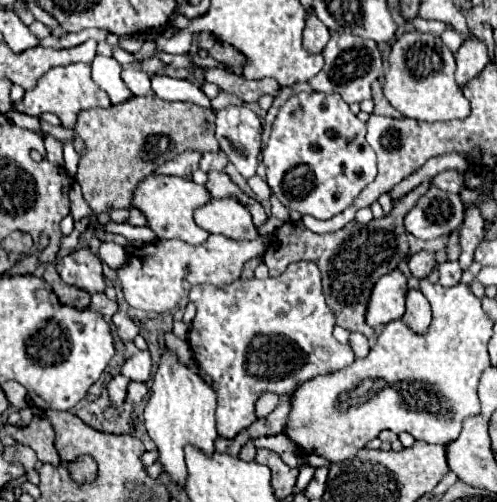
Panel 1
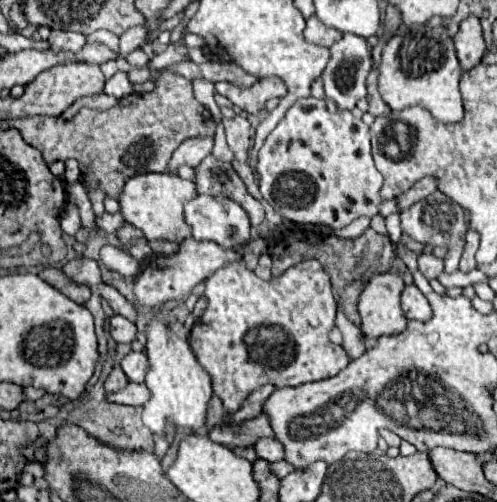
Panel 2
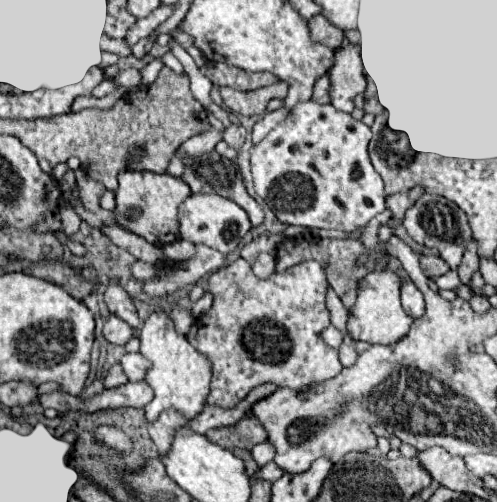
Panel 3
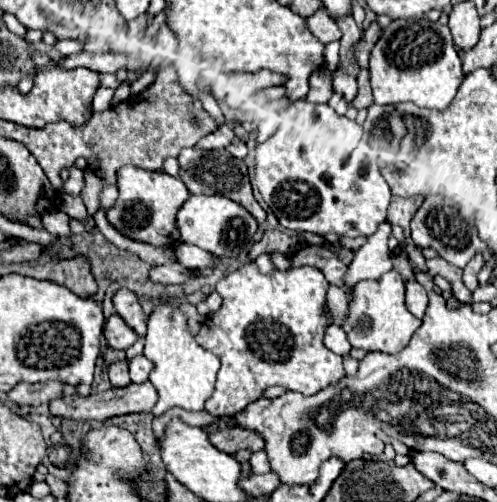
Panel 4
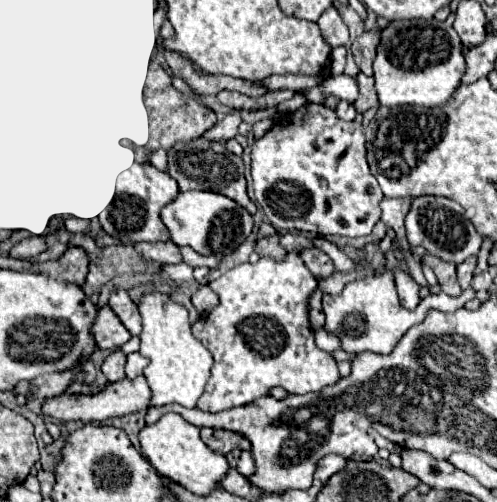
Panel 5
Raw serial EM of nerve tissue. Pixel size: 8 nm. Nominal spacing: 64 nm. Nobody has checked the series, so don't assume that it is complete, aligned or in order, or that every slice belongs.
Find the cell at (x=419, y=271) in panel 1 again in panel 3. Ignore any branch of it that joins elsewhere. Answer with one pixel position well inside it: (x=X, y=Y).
(x=435, y=267)

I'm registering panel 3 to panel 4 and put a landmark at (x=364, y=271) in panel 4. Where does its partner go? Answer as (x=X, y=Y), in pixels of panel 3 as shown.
(x=358, y=268)

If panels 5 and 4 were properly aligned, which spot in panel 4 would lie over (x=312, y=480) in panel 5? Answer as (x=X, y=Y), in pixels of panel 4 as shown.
(x=318, y=483)

